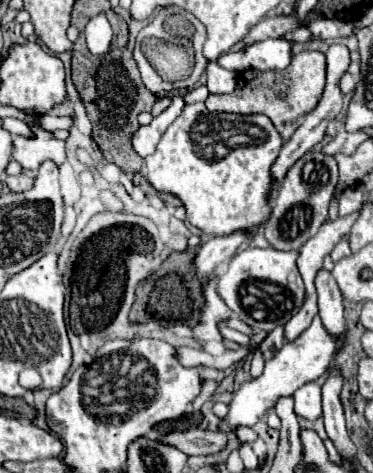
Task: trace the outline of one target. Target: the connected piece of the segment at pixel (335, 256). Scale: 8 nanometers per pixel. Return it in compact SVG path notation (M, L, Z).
M344 236L336 246L334 246L334 250L332 250L332 260L334 262L338 262L340 258L344 258L344 256L350 256L352 252L350 252L350 240L348 240L348 236Z

